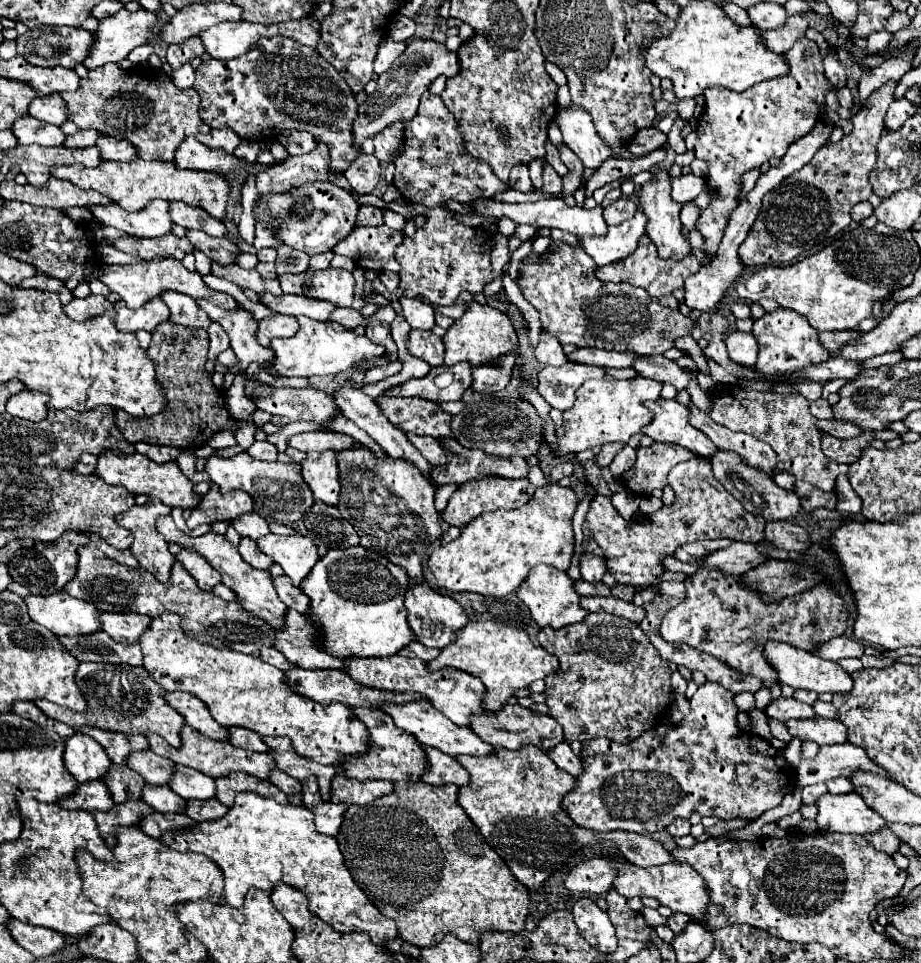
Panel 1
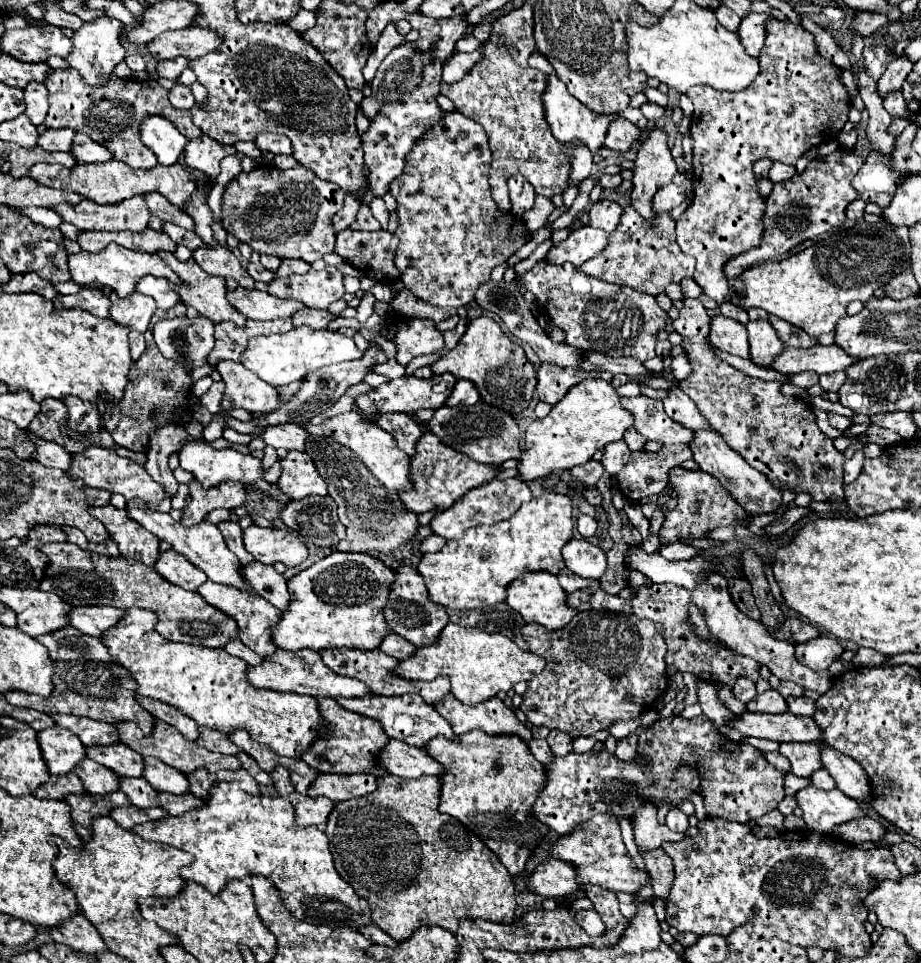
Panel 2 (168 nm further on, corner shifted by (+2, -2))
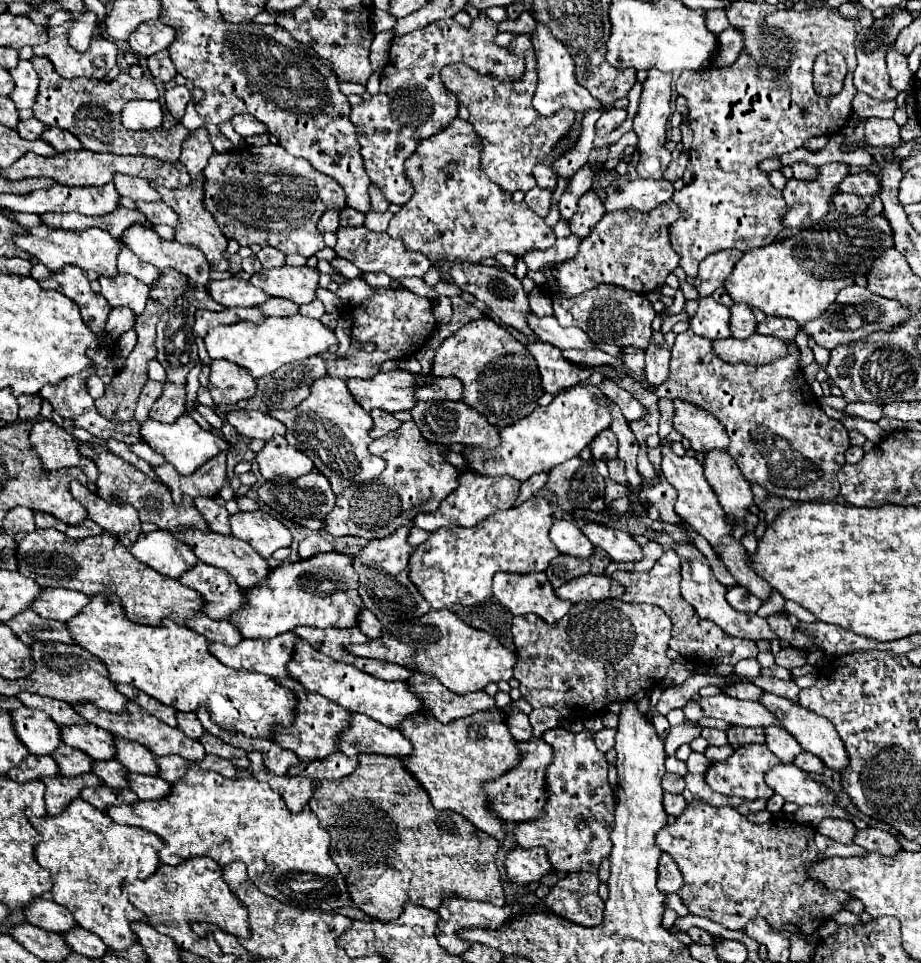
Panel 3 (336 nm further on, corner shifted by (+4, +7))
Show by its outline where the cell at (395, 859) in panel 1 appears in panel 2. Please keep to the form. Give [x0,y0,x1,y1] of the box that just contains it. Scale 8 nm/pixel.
[324,775,516,941]

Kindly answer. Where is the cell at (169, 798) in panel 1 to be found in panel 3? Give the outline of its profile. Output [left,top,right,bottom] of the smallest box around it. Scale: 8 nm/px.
[92,760,130,790]

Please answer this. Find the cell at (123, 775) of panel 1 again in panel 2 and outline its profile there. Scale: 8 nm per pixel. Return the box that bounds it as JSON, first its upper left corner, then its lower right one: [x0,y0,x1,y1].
[74,759,118,795]

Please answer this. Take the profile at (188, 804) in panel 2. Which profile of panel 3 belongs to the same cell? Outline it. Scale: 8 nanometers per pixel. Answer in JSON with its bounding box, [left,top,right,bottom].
[128,774,172,800]

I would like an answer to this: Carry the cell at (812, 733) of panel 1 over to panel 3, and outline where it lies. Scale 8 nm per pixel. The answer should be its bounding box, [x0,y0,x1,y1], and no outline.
[696,694,780,728]

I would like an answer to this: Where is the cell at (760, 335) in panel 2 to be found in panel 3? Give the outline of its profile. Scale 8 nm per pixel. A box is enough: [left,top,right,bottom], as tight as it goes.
[730,304,756,338]

